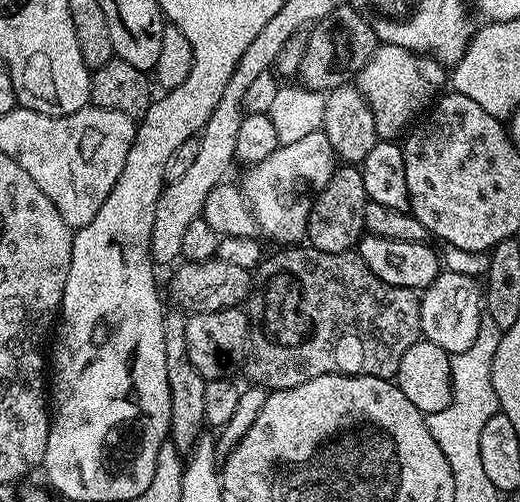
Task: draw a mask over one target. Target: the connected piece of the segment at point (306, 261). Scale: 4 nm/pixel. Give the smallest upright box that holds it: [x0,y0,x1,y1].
[243,245,421,392]

